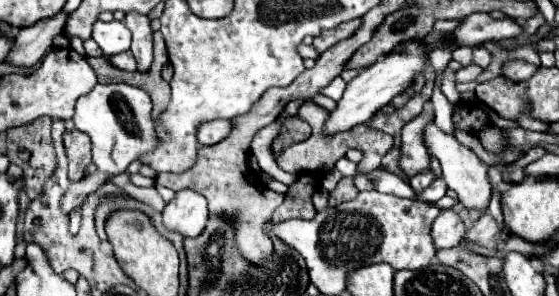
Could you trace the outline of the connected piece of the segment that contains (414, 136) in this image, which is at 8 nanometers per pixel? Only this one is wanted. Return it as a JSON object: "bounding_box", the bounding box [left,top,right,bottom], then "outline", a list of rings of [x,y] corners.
{"bounding_box":[398,101,434,175],"outline":[[[428,101],[424,105],[424,111],[408,121],[404,127],[402,127],[402,143],[400,143],[400,159],[398,159],[398,167],[406,173],[406,175],[414,175],[414,173],[420,173],[422,169],[428,169],[430,165],[430,155],[426,153],[424,145],[422,145],[422,121],[426,121],[426,117],[432,117],[434,111],[432,111],[432,103]]]}

